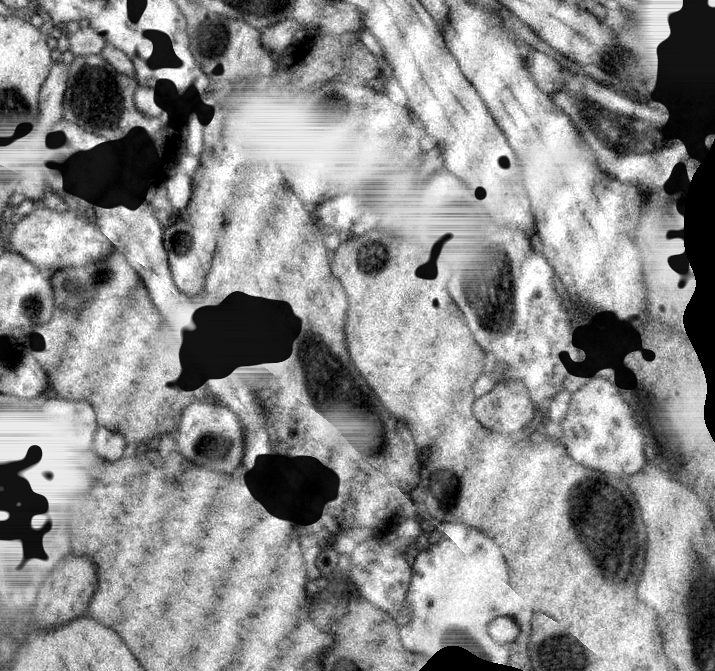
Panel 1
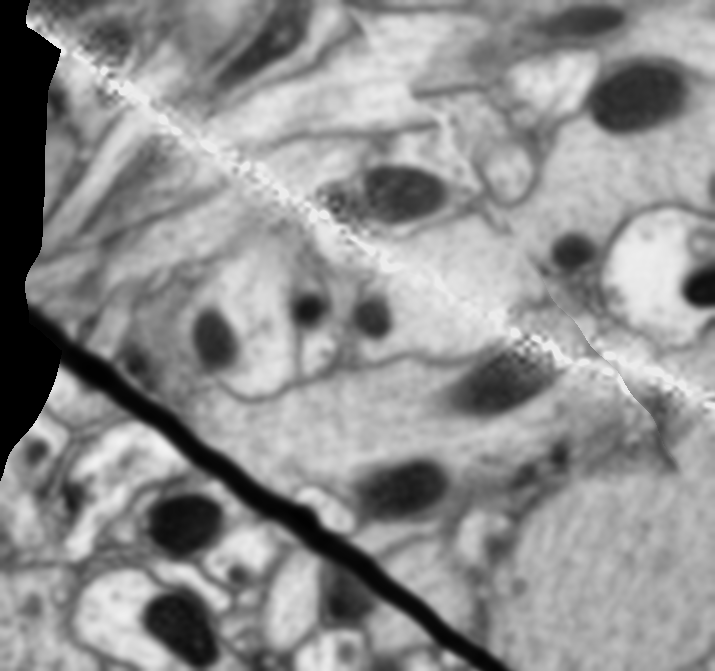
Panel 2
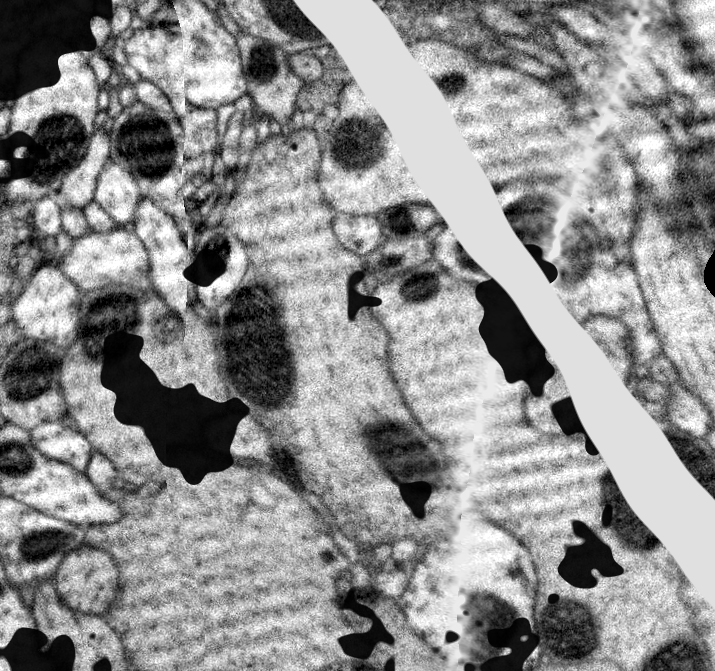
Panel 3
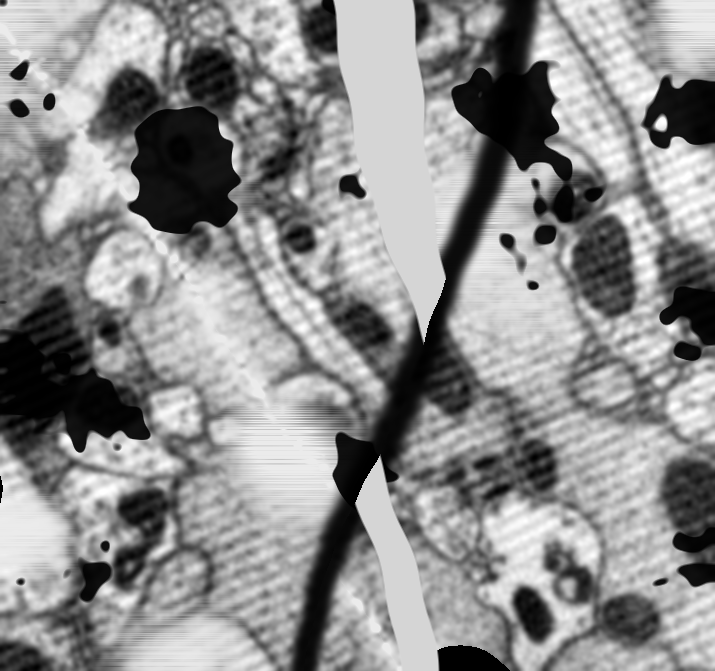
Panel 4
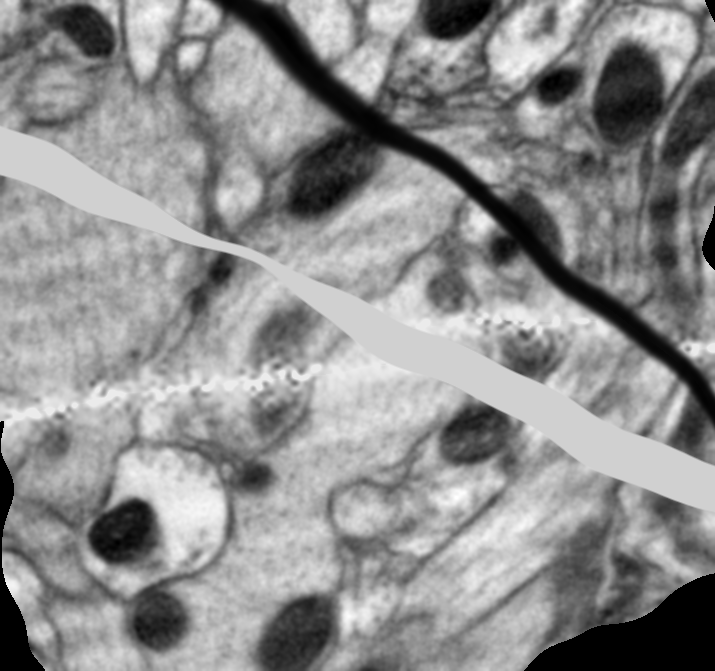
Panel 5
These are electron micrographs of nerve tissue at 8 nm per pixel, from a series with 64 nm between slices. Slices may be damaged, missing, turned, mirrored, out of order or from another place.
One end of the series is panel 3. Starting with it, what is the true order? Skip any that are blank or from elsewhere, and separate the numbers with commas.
3, 5, 2, 1, 4

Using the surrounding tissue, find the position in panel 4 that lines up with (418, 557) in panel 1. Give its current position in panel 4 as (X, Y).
(485, 508)

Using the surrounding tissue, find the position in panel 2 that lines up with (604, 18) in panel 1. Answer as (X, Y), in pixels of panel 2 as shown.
(165, 26)

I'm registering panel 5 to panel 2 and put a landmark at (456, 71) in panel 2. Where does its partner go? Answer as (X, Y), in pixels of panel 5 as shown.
(458, 556)

